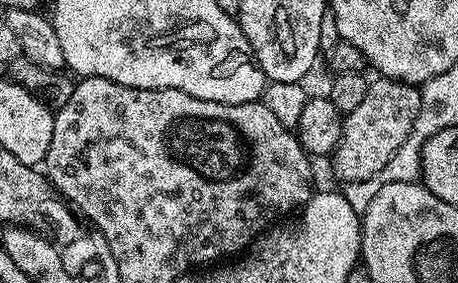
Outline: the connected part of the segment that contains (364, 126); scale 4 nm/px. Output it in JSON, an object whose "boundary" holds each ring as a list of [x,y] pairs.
{"boundary":[[[375,78],[368,83],[365,102],[357,110],[343,117],[341,142],[335,148],[329,163],[335,167],[335,176],[343,184],[372,180],[397,154],[407,140],[421,108],[421,91],[404,80]]]}

